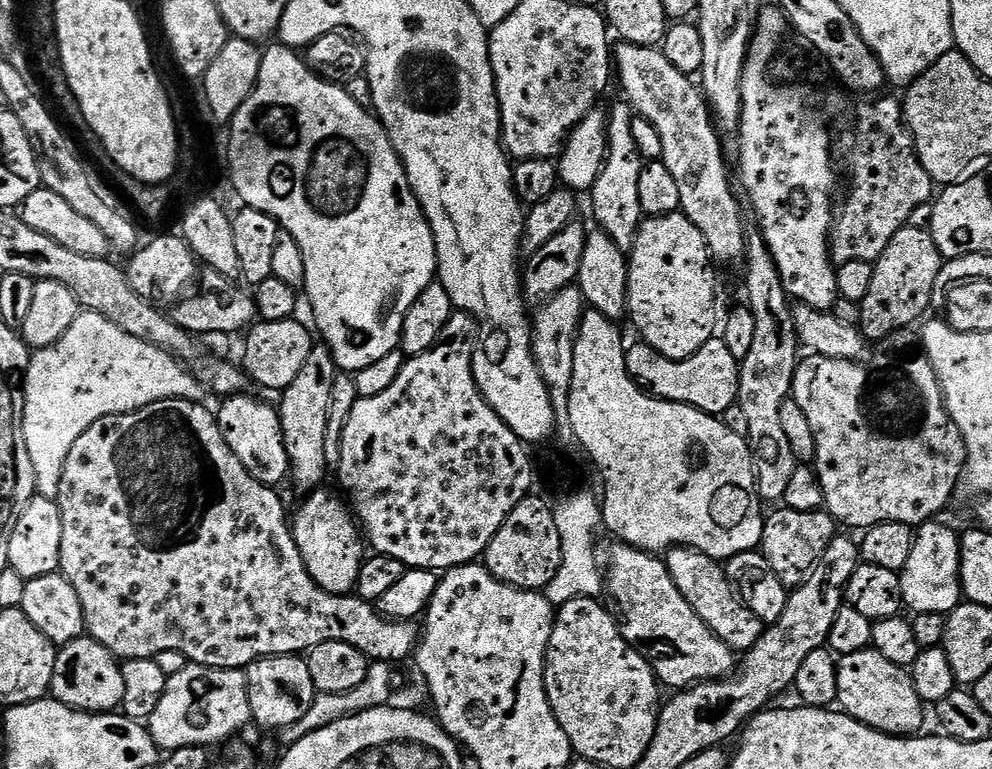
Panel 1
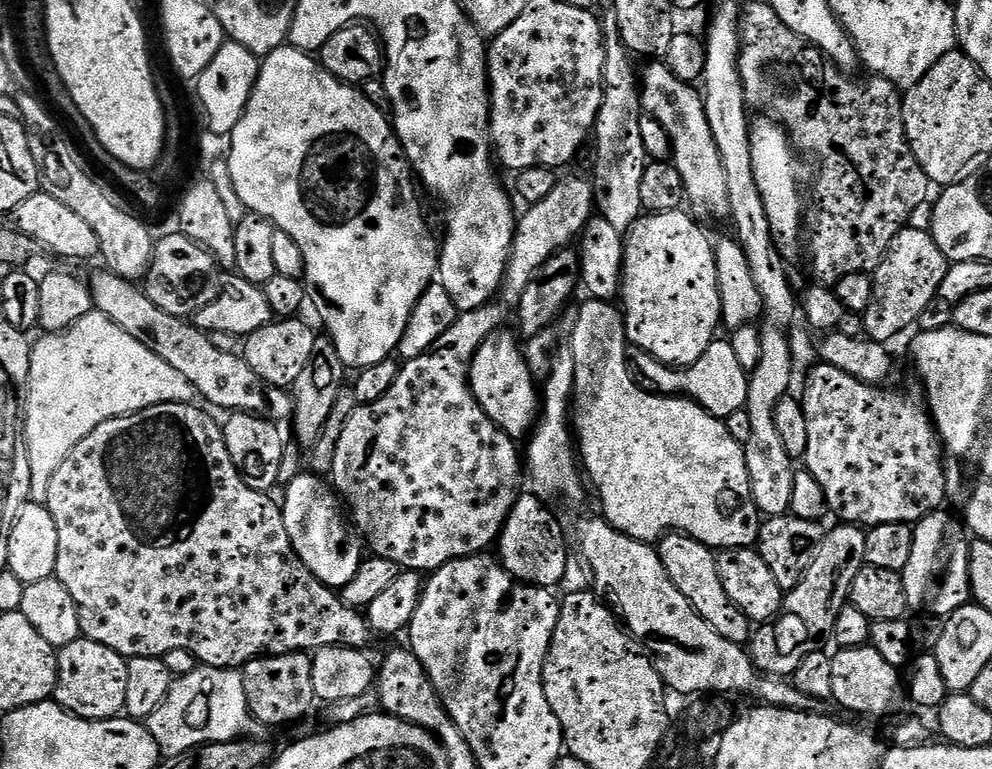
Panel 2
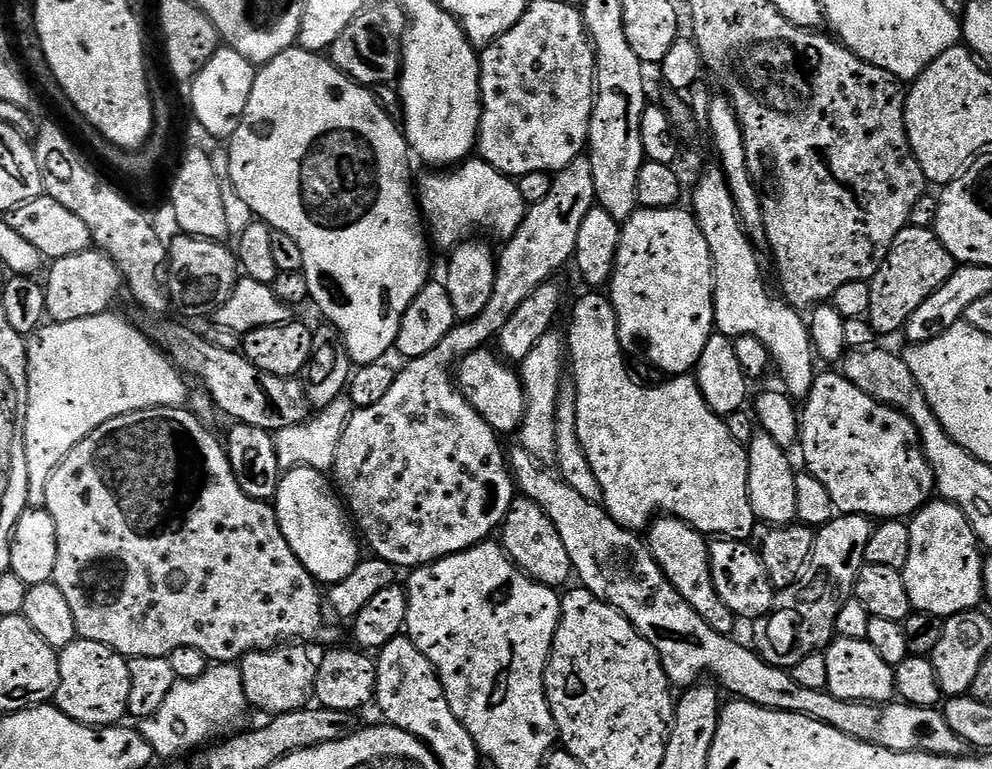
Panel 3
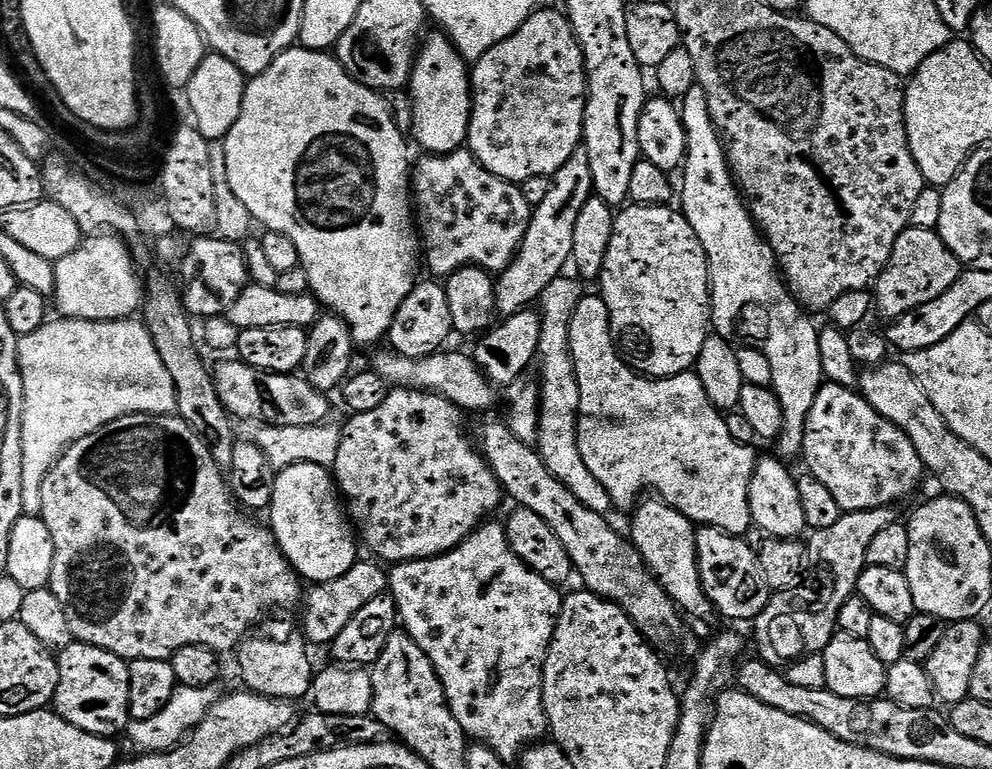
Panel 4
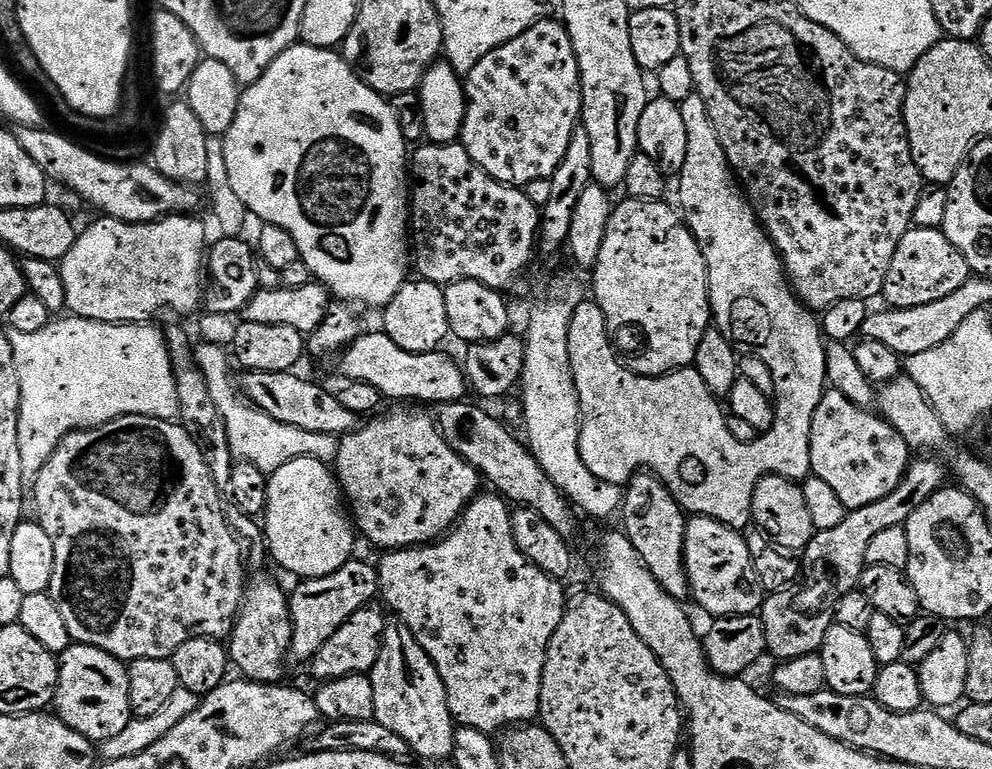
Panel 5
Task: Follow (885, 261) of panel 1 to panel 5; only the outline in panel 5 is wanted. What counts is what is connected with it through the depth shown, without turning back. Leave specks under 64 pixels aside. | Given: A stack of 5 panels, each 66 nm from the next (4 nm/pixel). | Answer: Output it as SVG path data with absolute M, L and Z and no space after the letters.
M913 226L902 242L898 242L898 250L894 250L894 262L890 262L890 270L886 270L882 300L888 303L885 305L889 309L926 306L930 302L938 302L938 298L954 294L954 290L969 278L970 269L962 250L946 238L944 231Z

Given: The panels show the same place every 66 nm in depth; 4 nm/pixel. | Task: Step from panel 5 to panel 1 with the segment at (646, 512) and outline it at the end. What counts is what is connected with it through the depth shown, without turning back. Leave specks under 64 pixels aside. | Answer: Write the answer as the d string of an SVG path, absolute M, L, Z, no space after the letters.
M673 546L666 553L666 563L670 570L670 578L674 578L674 586L678 586L678 594L690 602L694 614L714 630L714 634L733 653L743 654L762 638L765 625L747 606L738 598L734 586L730 586L724 564L719 560L702 554L696 548L682 548Z

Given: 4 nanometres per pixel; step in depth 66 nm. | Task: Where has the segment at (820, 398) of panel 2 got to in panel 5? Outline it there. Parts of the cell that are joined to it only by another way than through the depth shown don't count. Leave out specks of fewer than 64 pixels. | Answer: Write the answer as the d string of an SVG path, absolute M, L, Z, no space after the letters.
M828 390L822 402L818 402L814 426L810 426L810 462L812 475L827 482L851 510L886 498L904 481L910 449L902 434L887 424L883 416L860 408L842 393Z

